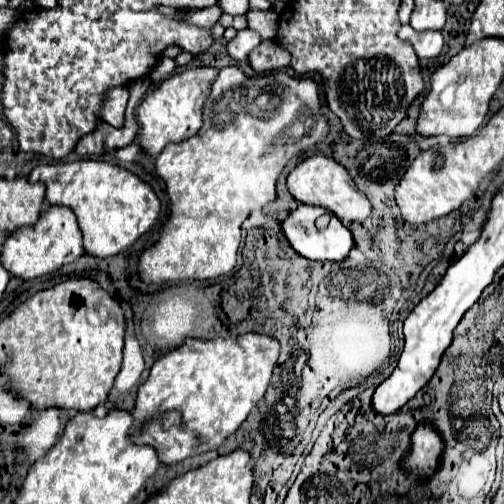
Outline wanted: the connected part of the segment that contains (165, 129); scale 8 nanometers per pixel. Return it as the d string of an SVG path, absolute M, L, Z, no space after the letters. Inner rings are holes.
M185 68L181 74L173 74L159 84L155 92L151 92L145 102L141 102L137 110L139 120L139 138L141 146L147 154L159 154L167 144L181 142L203 126L203 106L209 100L213 78L217 78L219 68Z

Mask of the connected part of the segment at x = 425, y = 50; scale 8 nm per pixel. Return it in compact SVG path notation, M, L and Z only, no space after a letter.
M405 24L405 26L399 28L397 36L401 40L411 42L413 48L417 50L419 58L437 58L441 54L441 50L443 50L443 34L439 30L417 32L409 24Z

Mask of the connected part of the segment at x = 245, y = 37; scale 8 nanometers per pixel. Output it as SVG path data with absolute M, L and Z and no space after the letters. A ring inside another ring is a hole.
M241 30L241 32L237 32L237 36L233 38L233 40L229 40L227 42L227 52L229 52L229 56L231 58L235 58L237 62L247 62L247 58L249 58L249 52L257 46L261 42L261 38L259 38L259 34L255 34L253 30Z

